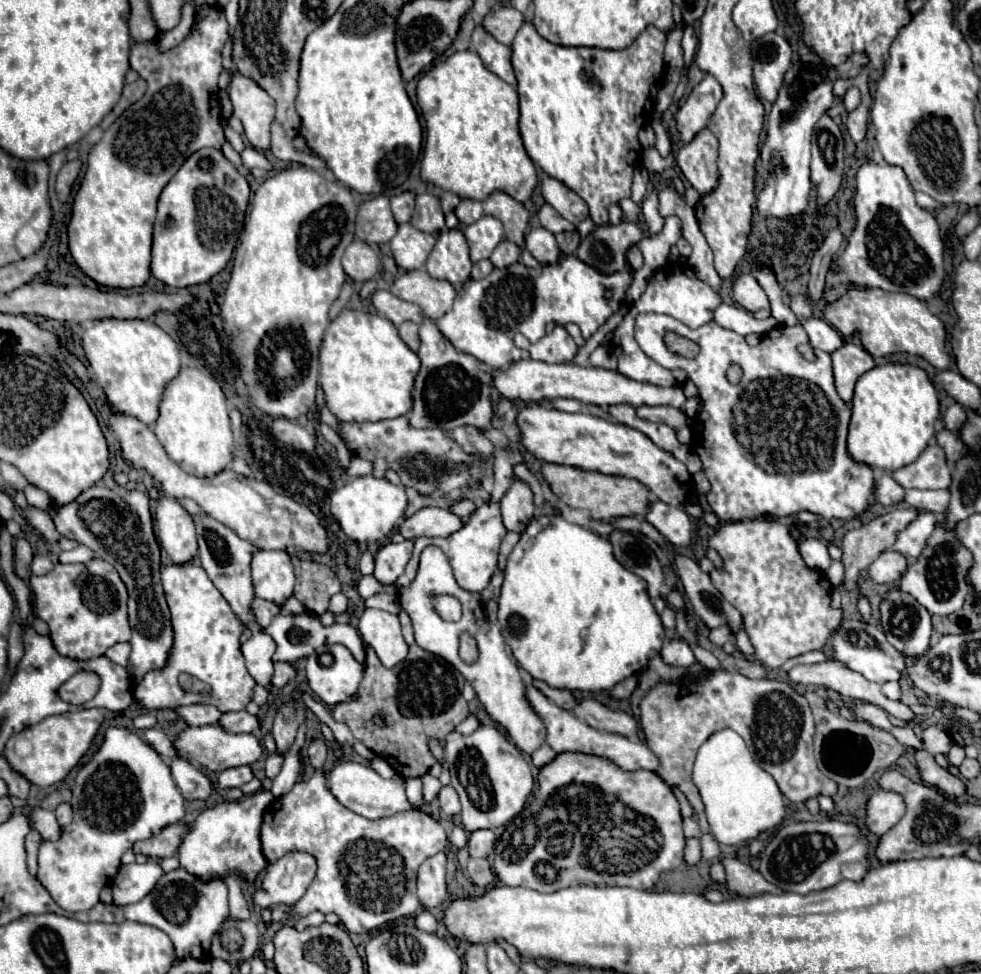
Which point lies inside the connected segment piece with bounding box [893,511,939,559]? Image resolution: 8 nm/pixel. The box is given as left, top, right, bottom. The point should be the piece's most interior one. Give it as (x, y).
(913, 538)

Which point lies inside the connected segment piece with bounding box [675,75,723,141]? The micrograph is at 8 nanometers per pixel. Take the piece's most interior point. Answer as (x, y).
(693, 117)

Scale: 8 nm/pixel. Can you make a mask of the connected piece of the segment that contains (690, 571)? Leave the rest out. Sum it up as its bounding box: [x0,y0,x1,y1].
[675,555,741,633]

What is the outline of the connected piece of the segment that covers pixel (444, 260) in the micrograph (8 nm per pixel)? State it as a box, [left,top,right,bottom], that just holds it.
[427,229,471,287]

